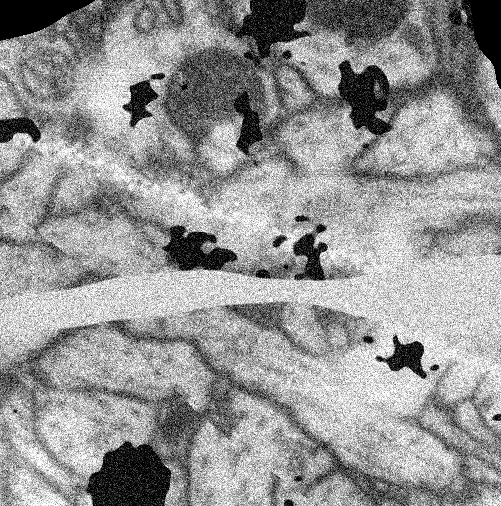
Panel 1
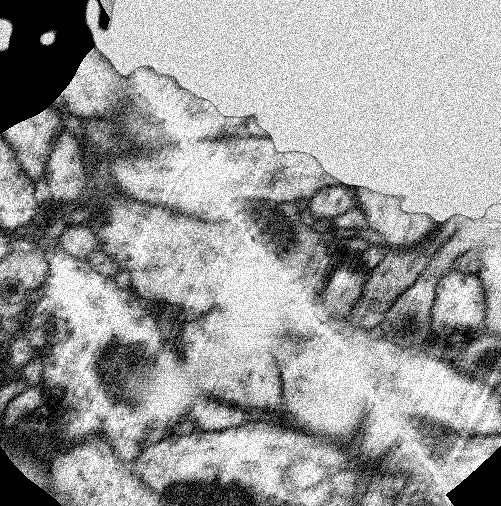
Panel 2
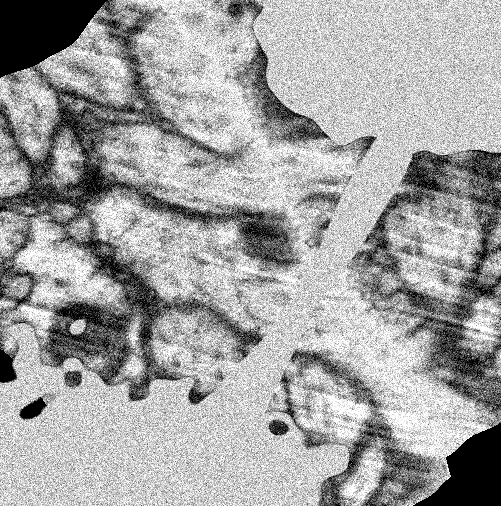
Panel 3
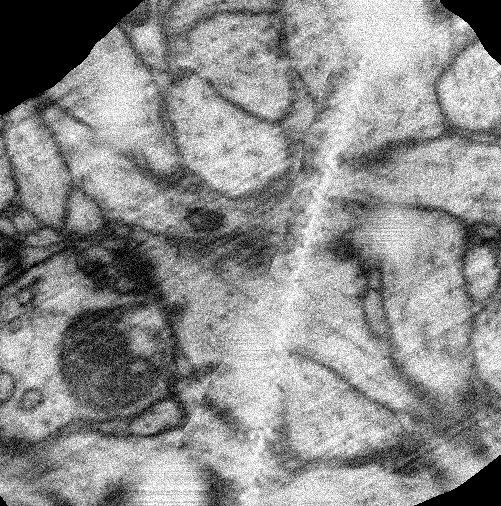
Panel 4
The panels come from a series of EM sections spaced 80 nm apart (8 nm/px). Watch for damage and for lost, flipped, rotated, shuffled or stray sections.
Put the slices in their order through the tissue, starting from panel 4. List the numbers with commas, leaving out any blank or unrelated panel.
4, 1, 3, 2

